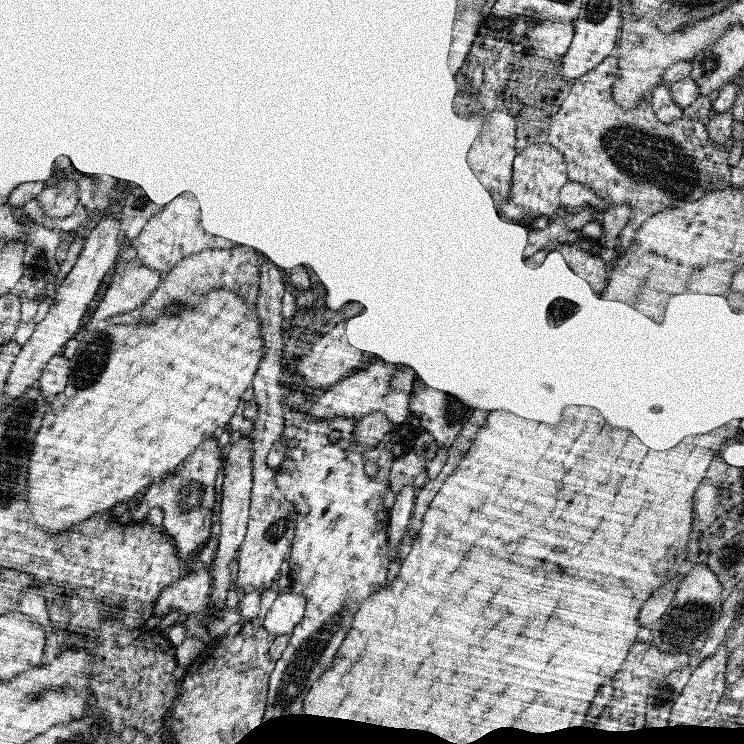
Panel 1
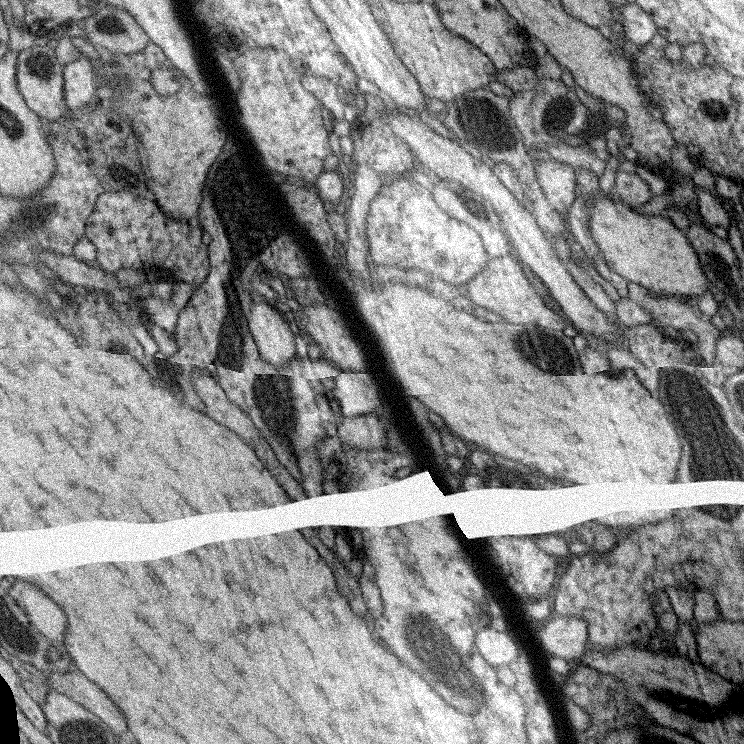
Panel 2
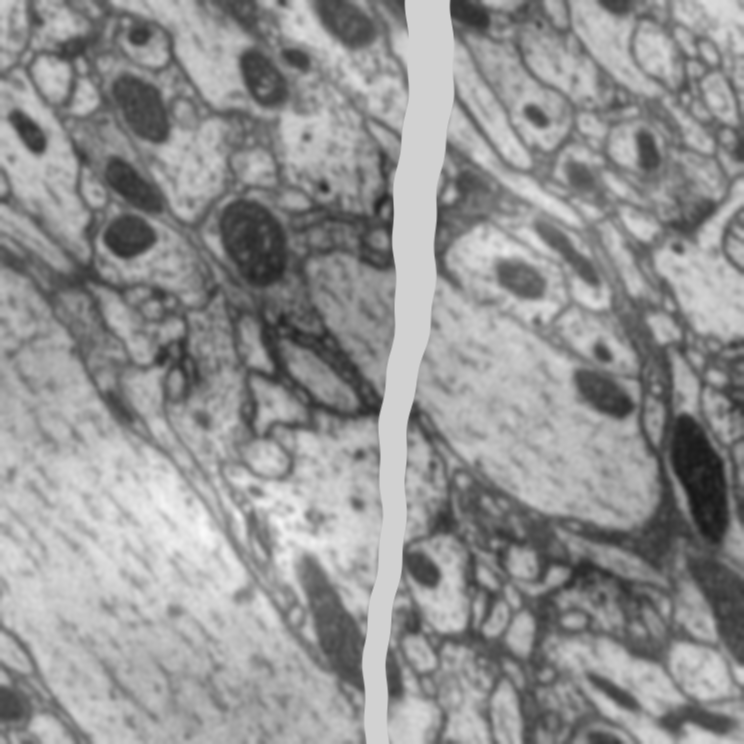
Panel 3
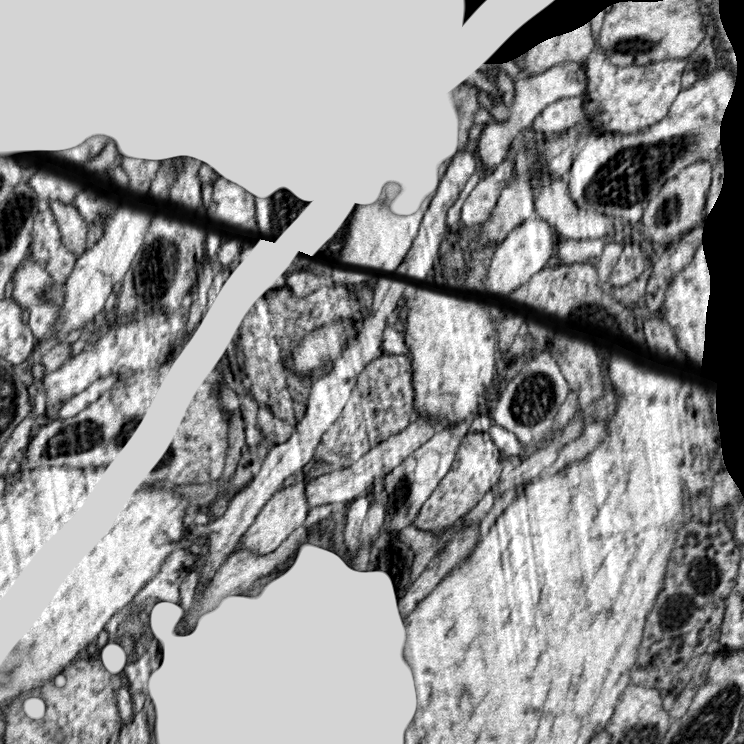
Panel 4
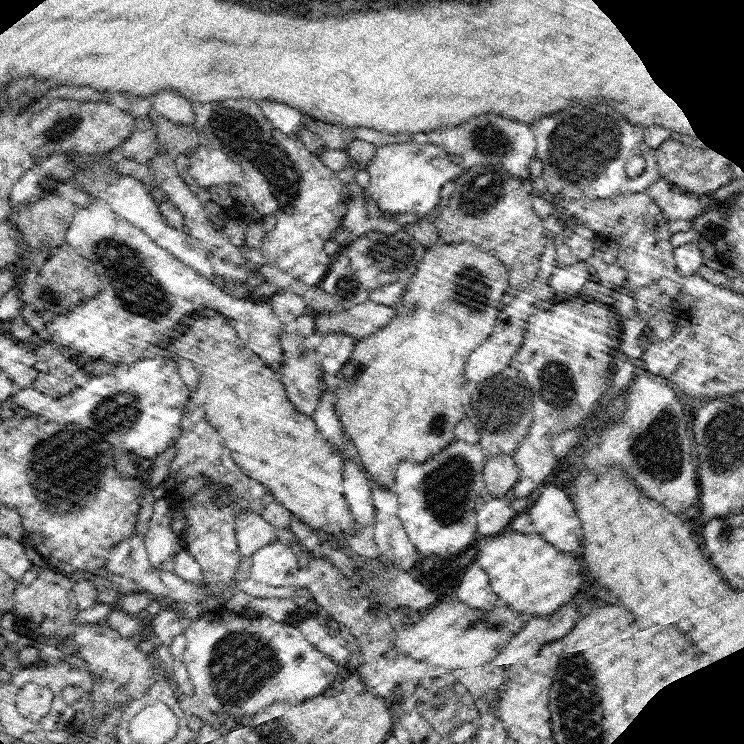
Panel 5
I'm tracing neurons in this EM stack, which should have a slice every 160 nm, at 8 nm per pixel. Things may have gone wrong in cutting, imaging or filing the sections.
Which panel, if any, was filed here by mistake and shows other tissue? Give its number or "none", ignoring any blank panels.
5

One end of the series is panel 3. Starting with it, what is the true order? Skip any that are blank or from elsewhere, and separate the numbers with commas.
3, 2, 1, 4

